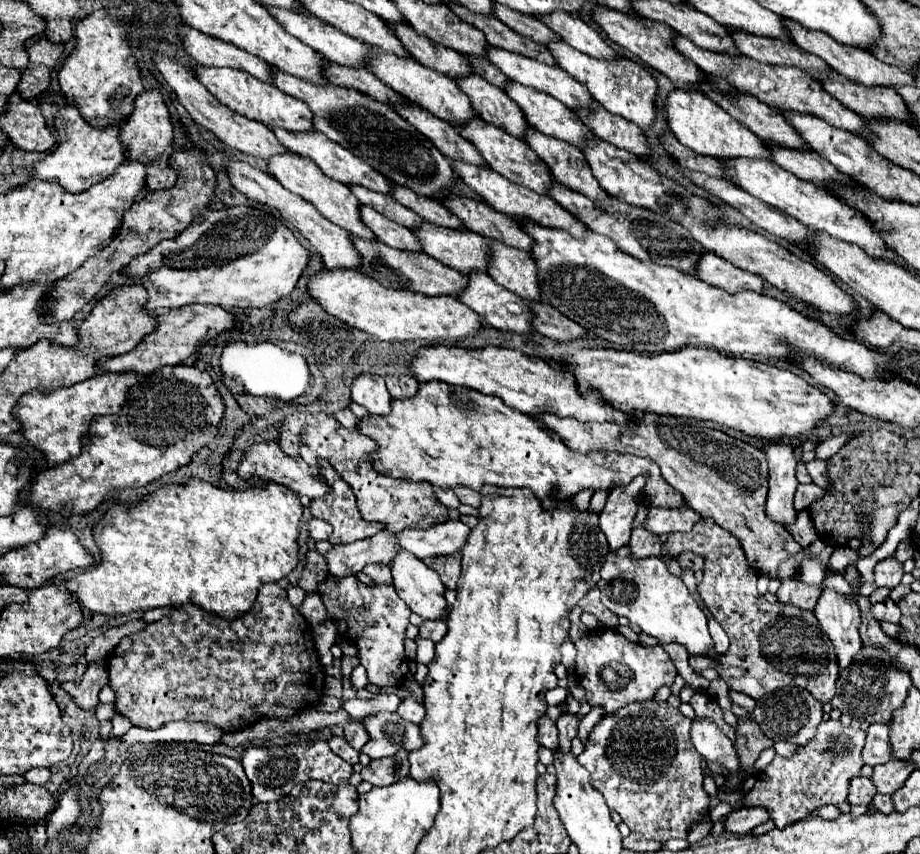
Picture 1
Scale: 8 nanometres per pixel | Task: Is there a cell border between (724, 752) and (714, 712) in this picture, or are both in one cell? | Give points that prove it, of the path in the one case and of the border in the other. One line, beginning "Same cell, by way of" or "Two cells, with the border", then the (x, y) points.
Two cells, with the border (696, 718), (714, 720), (714, 723), (718, 724), (718, 727), (733, 744)

